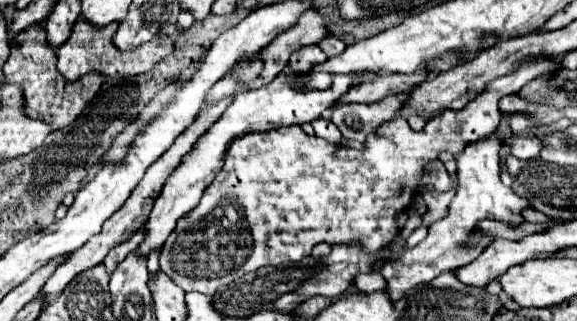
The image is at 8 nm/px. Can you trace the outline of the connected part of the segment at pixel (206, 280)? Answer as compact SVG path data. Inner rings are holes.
M552 60L528 62L516 72L490 82L484 92L478 94L462 110L442 110L442 114L434 114L434 118L430 118L420 132L414 132L410 124L402 116L398 116L370 134L364 150L354 150L342 144L330 144L318 136L308 136L300 126L288 126L270 132L250 132L242 138L236 138L226 152L224 168L216 176L216 180L204 190L198 206L178 220L176 230L164 242L160 252L160 270L166 272L184 292L202 292L212 296L220 286L230 284L262 266L300 262L302 258L308 258L312 248L320 242L326 242L330 246L360 242L364 252L376 252L384 248L394 236L398 236L398 214L402 214L414 200L418 184L426 174L426 166L438 160L440 152L456 154L468 142L492 136L500 124L500 98L518 92L526 82L552 70L556 70L556 64ZM228 196L234 196L234 208L242 214L242 218L238 220L238 230L226 232L226 228L220 228L224 230L224 236L222 232L218 232L220 238L208 238L208 214L228 202Z

